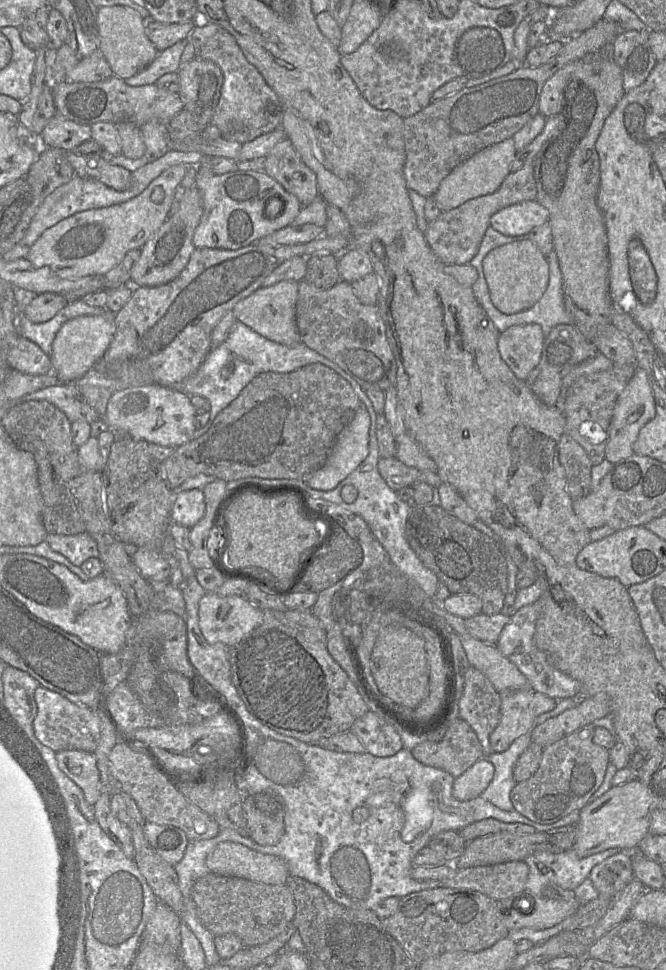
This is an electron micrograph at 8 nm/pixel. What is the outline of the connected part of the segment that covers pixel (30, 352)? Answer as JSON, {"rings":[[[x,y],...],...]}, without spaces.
{"rings":[[[19,336],[8,352],[11,369],[29,375],[44,375],[53,371],[51,357],[29,339]]]}

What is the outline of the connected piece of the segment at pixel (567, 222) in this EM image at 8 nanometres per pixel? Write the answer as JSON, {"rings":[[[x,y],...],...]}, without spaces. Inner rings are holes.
{"rings":[[[611,53],[609,56],[594,55],[578,61],[577,67],[564,89],[561,110],[557,115],[552,116],[558,117],[558,124],[533,160],[533,177],[536,185],[535,201],[548,211],[553,251],[556,253],[562,274],[564,306],[571,317],[572,324],[593,343],[599,327],[612,324],[612,303],[608,287],[607,235],[604,217],[597,205],[600,162],[595,144],[605,120],[624,93],[622,71],[612,59]]]}

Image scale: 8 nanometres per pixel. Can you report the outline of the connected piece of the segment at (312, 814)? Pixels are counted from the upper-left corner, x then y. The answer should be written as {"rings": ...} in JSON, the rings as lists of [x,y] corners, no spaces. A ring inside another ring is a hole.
{"rings":[[[195,576],[190,577],[189,579],[184,580],[183,579],[183,586],[182,588],[182,593],[183,593],[183,598],[185,601],[185,616],[184,620],[186,623],[187,627],[187,656],[188,659],[193,666],[193,668],[196,671],[196,675],[199,675],[200,680],[202,683],[208,688],[210,692],[218,692],[224,702],[231,707],[236,714],[240,717],[240,719],[243,722],[245,732],[246,732],[246,750],[247,750],[247,755],[249,759],[249,765],[245,773],[241,777],[237,777],[237,786],[242,792],[243,795],[250,795],[253,793],[256,793],[258,791],[261,791],[263,789],[273,789],[277,791],[284,799],[285,802],[285,818],[284,818],[284,825],[285,825],[285,831],[282,836],[282,838],[273,845],[262,845],[256,842],[257,844],[257,851],[264,853],[264,854],[270,854],[274,855],[277,857],[282,858],[288,865],[289,871],[291,875],[301,877],[303,879],[308,880],[309,882],[312,882],[314,884],[317,884],[320,886],[329,896],[332,900],[335,902],[351,908],[351,909],[360,909],[360,910],[370,910],[374,907],[376,903],[381,901],[382,899],[388,898],[388,897],[397,897],[401,898],[404,897],[410,893],[414,892],[420,892],[423,890],[431,889],[431,888],[436,888],[436,887],[447,887],[444,882],[436,881],[436,880],[424,880],[424,881],[418,881],[415,880],[412,875],[411,871],[412,868],[414,867],[413,864],[413,858],[419,852],[422,848],[427,846],[430,842],[430,840],[437,834],[443,831],[448,831],[448,830],[453,830],[453,831],[459,831],[463,827],[472,824],[474,822],[487,819],[487,818],[494,818],[496,820],[499,820],[501,822],[505,823],[523,823],[529,826],[532,826],[533,828],[536,829],[537,832],[543,832],[543,831],[548,831],[554,828],[559,828],[563,826],[569,826],[569,825],[576,825],[579,818],[580,818],[580,811],[573,811],[564,818],[552,823],[552,824],[540,824],[537,822],[533,822],[532,820],[528,819],[527,817],[523,816],[519,812],[512,810],[512,811],[505,811],[502,810],[495,805],[493,805],[491,802],[488,802],[481,798],[480,796],[471,799],[471,800],[458,800],[453,796],[453,782],[455,777],[453,777],[450,773],[441,770],[439,768],[435,768],[432,766],[425,765],[415,759],[413,754],[411,753],[411,750],[407,750],[405,747],[402,747],[396,754],[392,756],[386,756],[386,757],[379,757],[379,756],[374,756],[368,752],[364,753],[347,753],[347,752],[335,752],[331,751],[328,749],[325,749],[317,744],[308,744],[302,741],[299,741],[295,738],[289,737],[282,735],[273,729],[269,728],[268,726],[264,725],[257,717],[255,717],[246,707],[245,703],[243,702],[242,698],[237,692],[236,687],[234,686],[232,682],[232,677],[231,677],[231,669],[230,669],[230,663],[229,663],[229,656],[228,656],[228,648],[224,646],[223,644],[210,644],[208,643],[205,638],[203,637],[200,628],[199,628],[199,620],[198,620],[198,608],[199,608],[199,602],[201,598],[205,595],[206,591],[201,587],[201,585],[197,582]],[[433,783],[439,783],[441,785],[441,791],[437,794],[433,794],[431,785]],[[414,815],[417,815],[420,817],[420,820],[416,822],[414,820]],[[404,825],[409,828],[409,831],[413,827],[416,827],[416,831],[419,831],[420,834],[411,842],[404,842],[401,839],[401,832],[402,829],[404,828]]]}

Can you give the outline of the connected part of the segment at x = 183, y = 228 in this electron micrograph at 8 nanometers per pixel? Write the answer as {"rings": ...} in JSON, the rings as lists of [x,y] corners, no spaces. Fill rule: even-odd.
{"rings":[[[196,186],[178,189],[177,198],[169,215],[158,231],[140,248],[140,256],[130,271],[130,283],[134,287],[154,287],[176,278],[187,265],[196,249],[192,243],[195,229],[203,214],[203,201]]]}

